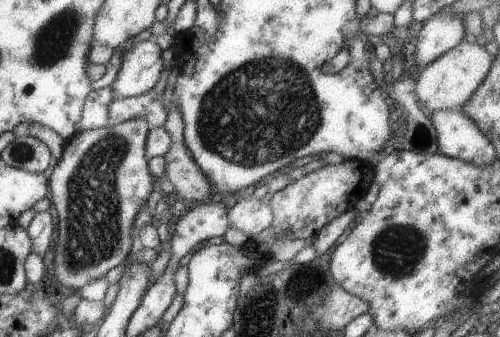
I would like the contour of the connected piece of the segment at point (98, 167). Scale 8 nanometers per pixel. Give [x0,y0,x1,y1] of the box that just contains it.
[47,117,154,291]

